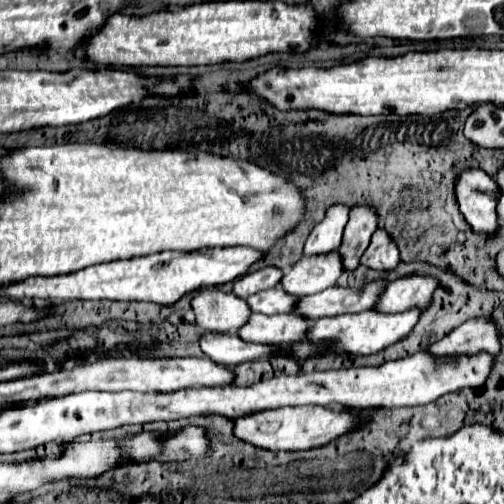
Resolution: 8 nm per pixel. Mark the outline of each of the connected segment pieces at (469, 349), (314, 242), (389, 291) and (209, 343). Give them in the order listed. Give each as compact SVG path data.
M465 322L465 324L457 326L457 330L451 330L445 338L433 342L425 352L431 354L433 358L475 356L475 354L481 354L481 352L497 354L497 330L493 330L493 322Z
M335 204L327 210L327 216L323 222L319 222L313 232L309 234L303 254L305 256L317 256L317 254L329 254L339 248L341 234L347 222L349 208L343 208L343 204Z
M407 276L391 282L385 292L377 298L377 304L371 308L383 314L407 312L411 308L423 308L429 304L429 294L437 288L437 280L429 276Z
M203 334L199 340L201 350L217 364L241 364L257 358L267 358L275 346L247 344L237 336L229 334Z

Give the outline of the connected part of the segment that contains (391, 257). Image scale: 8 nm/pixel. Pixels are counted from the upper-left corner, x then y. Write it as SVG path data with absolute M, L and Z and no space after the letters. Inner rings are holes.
M375 230L369 248L361 256L361 264L371 270L395 270L399 264L399 250L395 242L383 230Z

